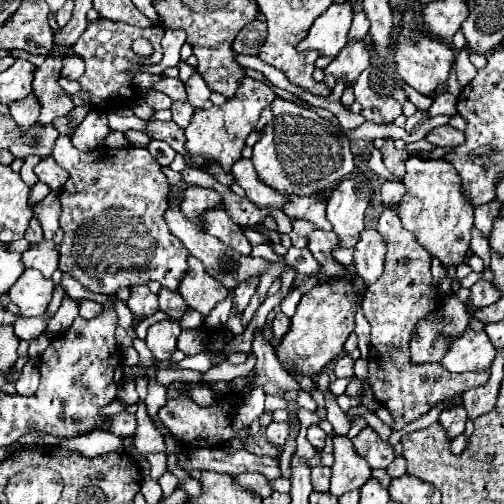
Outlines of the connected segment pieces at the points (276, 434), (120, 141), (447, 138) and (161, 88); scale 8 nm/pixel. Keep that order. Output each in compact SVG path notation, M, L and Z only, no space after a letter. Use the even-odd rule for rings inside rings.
M271 422L266 429L266 436L272 444L283 449L289 432L288 422Z
M110 132L105 139L104 145L109 148L128 147L129 142L125 139L123 132Z
M440 126L440 128L434 128L428 136L426 136L426 140L430 142L430 144L434 144L434 146L446 146L446 148L452 148L452 146L460 146L460 144L464 144L464 134L462 132L458 132L458 130L454 130L452 126Z
M162 76L162 78L160 78L160 82L156 82L156 84L154 84L154 90L168 94L172 100L180 100L180 102L184 102L184 100L186 100L184 82L182 82L182 80L178 80L178 78Z

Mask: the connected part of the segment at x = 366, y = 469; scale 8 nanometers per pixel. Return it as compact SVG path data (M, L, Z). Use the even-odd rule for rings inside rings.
M334 436L334 466L330 494L342 496L354 488L362 488L372 476L370 466L360 458L346 436Z

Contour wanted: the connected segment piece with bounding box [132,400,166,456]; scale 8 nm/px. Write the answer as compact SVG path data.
M142 400L137 402L138 410L136 412L136 434L132 436L132 454L136 456L138 452L148 454L148 452L166 452L166 444L162 434L152 426L148 414L146 414L146 406Z

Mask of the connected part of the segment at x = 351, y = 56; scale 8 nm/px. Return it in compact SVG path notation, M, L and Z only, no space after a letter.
M350 40L324 72L334 74L336 78L344 76L348 82L352 82L368 66L370 66L370 50L368 50L366 42L364 40Z

